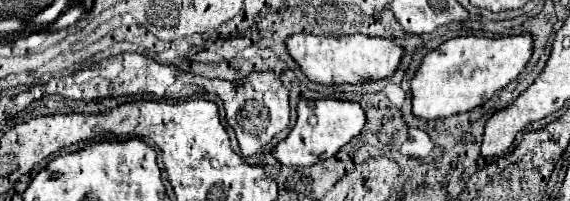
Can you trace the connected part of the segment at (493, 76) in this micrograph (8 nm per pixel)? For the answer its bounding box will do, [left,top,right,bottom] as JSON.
[411,34,533,120]

